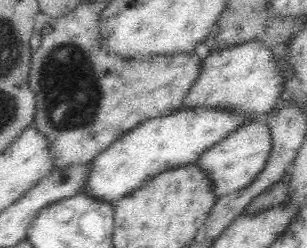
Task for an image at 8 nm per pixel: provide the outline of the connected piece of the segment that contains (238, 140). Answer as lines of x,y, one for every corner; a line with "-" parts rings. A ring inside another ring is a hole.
255,119
248,125
242,125
238,131
214,145
212,149
208,149
206,153
202,153
197,161
208,174
212,174
214,192
217,197
222,197
248,187
258,177
258,173
264,171
270,151
272,151
270,128
266,120

